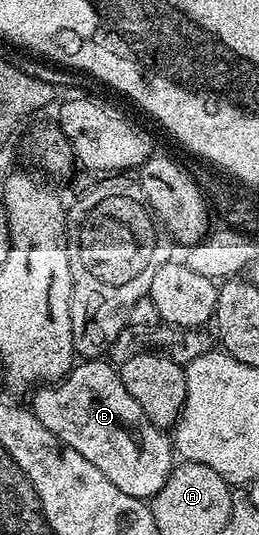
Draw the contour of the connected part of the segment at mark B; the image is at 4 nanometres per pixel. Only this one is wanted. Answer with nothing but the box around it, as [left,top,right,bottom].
[32,358,176,501]

